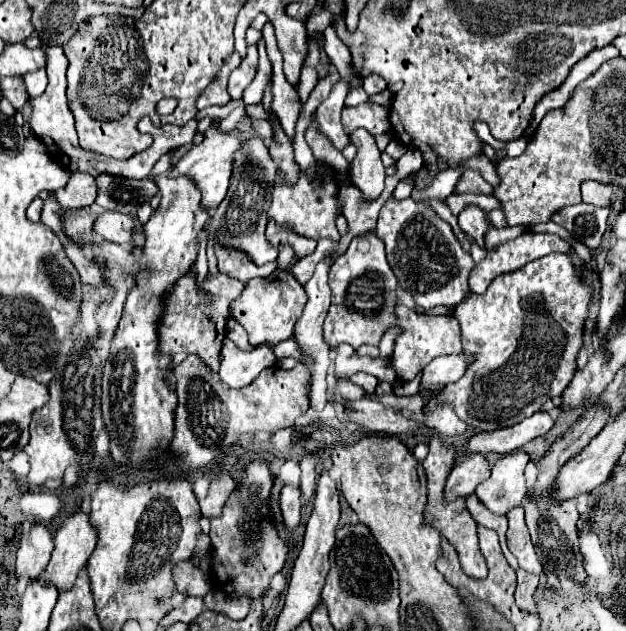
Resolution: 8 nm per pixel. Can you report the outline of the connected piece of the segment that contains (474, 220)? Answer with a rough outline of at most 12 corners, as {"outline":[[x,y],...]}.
{"outline":[[473,204],[459,212],[457,222],[481,248],[487,232],[485,212]]}

